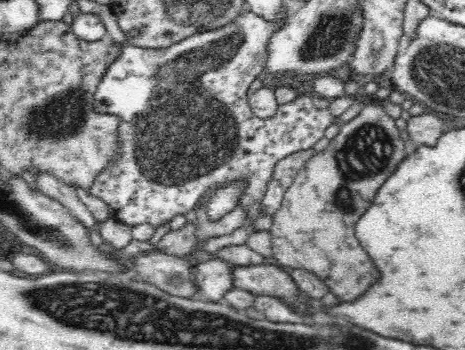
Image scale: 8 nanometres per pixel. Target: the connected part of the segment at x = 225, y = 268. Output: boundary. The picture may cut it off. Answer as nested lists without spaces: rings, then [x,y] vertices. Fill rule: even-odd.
[[[220,257],[212,258],[212,260],[206,260],[206,262],[200,262],[200,264],[196,265],[193,269],[199,297],[203,300],[221,302],[223,294],[234,287],[234,277],[232,277],[234,268],[236,268],[236,264]]]

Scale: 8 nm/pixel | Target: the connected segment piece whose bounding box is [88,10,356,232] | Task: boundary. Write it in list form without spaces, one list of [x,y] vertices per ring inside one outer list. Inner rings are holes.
[[[248,10],[224,28],[195,33],[169,48],[140,48],[126,43],[119,45],[118,56],[102,75],[94,98],[96,112],[112,114],[120,122],[115,128],[117,147],[88,188],[92,197],[106,202],[112,219],[127,227],[145,222],[158,227],[178,214],[185,215],[196,209],[196,203],[208,189],[245,178],[249,184],[238,206],[245,210],[246,222],[252,226],[252,232],[270,230],[273,215],[262,209],[262,198],[272,179],[276,162],[296,150],[313,148],[324,136],[325,128],[331,124],[334,116],[341,116],[349,110],[356,98],[345,94],[332,98],[331,108],[324,111],[319,110],[308,96],[300,96],[295,99],[292,108],[279,109],[270,119],[262,120],[254,116],[248,105],[247,91],[264,70],[270,33],[284,23],[285,20],[268,22]]]

